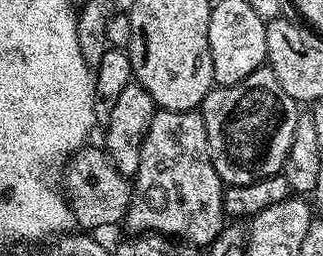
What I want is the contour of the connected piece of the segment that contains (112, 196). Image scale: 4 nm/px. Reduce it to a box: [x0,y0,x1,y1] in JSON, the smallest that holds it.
[63,144,133,232]

